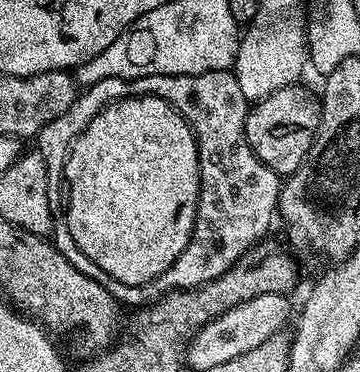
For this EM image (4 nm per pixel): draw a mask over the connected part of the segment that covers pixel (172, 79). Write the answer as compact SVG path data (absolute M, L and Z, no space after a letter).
M233 69L203 74L109 78L96 80L96 84L85 87L64 116L56 116L56 120L44 124L36 135L36 148L40 156L44 156L44 164L48 164L48 184L52 188L63 185L70 147L84 132L84 128L88 128L88 124L92 124L92 120L96 120L98 113L108 104L136 96L156 96L172 104L172 108L176 108L176 112L180 112L180 116L184 116L192 128L198 145L200 196L196 224L188 240L188 248L184 248L176 264L156 276L156 280L143 286L129 286L108 276L100 264L87 258L81 259L84 276L92 276L96 284L108 288L118 303L129 308L141 308L163 298L170 290L195 290L228 272L228 268L232 268L240 256L248 253L250 247L259 245L265 239L262 237L269 232L273 222L275 225L278 193L282 191L279 174L263 164L248 144L248 103L244 92L240 92L240 80L236 80Z

